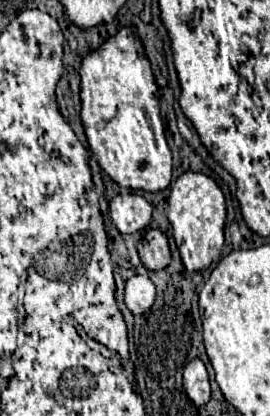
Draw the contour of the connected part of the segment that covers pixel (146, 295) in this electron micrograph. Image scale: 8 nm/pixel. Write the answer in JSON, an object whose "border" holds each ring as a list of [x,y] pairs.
{"border":[[[133,276],[125,286],[125,304],[137,316],[149,310],[155,302],[155,286],[147,276]]]}

